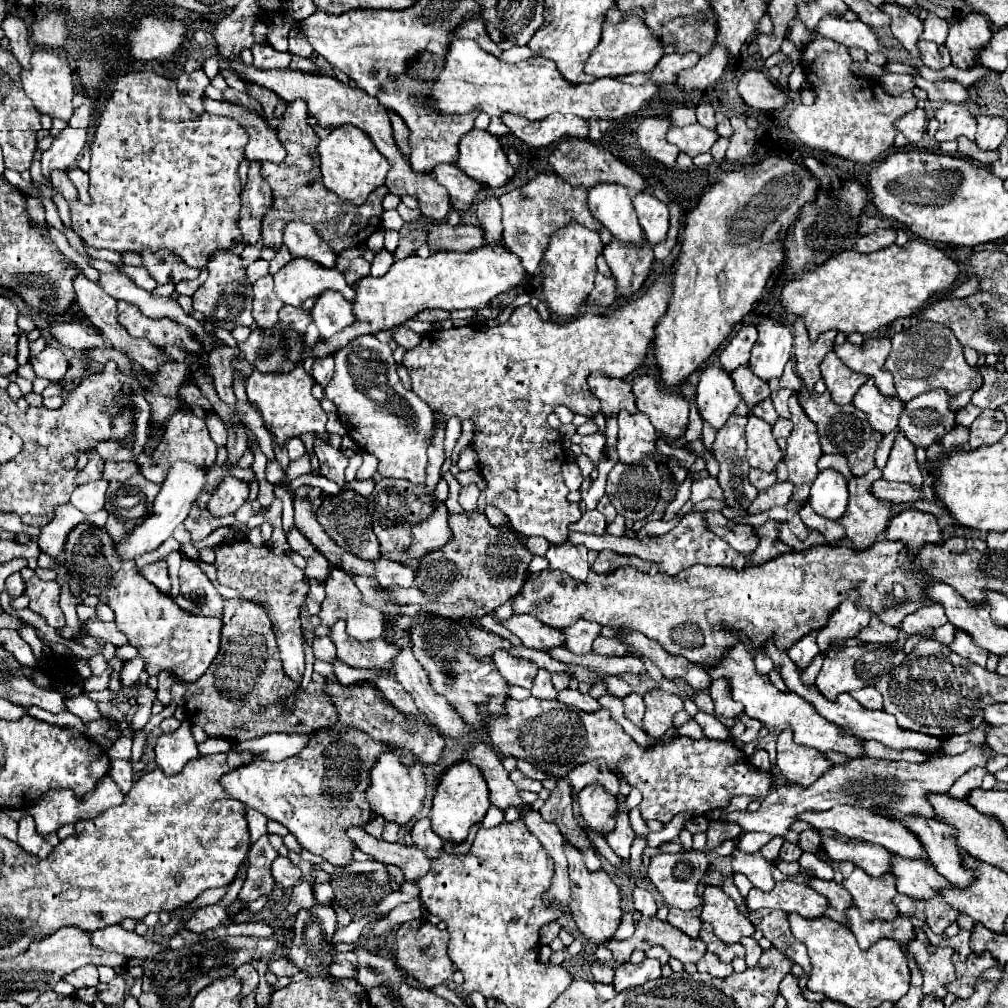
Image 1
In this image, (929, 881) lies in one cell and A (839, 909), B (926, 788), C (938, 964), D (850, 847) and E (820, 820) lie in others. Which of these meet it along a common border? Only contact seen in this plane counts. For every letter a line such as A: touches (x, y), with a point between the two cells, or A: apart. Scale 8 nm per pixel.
A: apart
B: apart
C: apart
D: touches (891, 862)
E: touches (909, 857)

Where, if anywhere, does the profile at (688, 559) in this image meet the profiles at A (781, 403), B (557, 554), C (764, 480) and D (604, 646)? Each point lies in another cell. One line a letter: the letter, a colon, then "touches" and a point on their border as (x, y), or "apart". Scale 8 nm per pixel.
A: apart
B: touches (577, 544)
C: apart
D: apart

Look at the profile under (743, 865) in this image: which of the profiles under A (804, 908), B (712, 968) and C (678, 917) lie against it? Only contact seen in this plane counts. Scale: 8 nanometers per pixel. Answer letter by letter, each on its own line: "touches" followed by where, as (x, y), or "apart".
A: touches (762, 889)
B: apart
C: apart

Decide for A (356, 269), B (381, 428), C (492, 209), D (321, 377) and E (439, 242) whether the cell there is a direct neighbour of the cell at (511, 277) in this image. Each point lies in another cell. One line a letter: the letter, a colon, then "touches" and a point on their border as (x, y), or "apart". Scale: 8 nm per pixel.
A: touches (359, 279)
B: touches (353, 338)
C: touches (493, 243)
D: touches (323, 356)
E: touches (459, 250)

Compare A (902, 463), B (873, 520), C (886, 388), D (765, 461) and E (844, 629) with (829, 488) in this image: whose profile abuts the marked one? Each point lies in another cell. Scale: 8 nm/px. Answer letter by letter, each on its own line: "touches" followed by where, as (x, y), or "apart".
A: apart
B: touches (847, 500)
C: apart
D: apart
E: apart

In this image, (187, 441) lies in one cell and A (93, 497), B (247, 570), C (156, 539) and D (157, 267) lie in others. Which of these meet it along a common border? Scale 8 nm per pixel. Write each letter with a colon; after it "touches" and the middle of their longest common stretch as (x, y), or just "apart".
A: apart
B: apart
C: touches (190, 462)
D: apart

